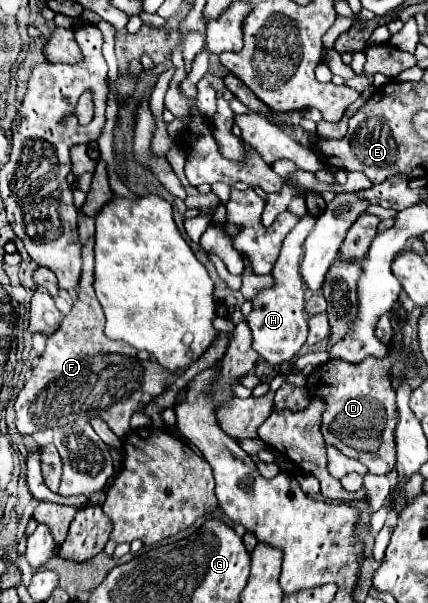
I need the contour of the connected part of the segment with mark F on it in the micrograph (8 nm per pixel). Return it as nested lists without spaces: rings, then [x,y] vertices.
[[[94,240],[84,244],[82,248],[82,278],[80,278],[80,290],[78,300],[74,302],[70,314],[64,316],[62,326],[48,338],[46,350],[38,360],[38,366],[32,368],[32,376],[26,380],[24,388],[20,390],[16,398],[16,428],[22,436],[34,434],[42,428],[54,428],[54,426],[66,426],[68,420],[90,420],[90,418],[102,418],[110,430],[124,438],[130,432],[130,418],[136,410],[146,406],[152,398],[160,396],[166,390],[166,380],[172,376],[166,368],[162,368],[156,360],[140,360],[136,348],[124,342],[114,342],[104,336],[104,312],[100,302],[96,300],[92,282],[92,270],[94,270]]]

